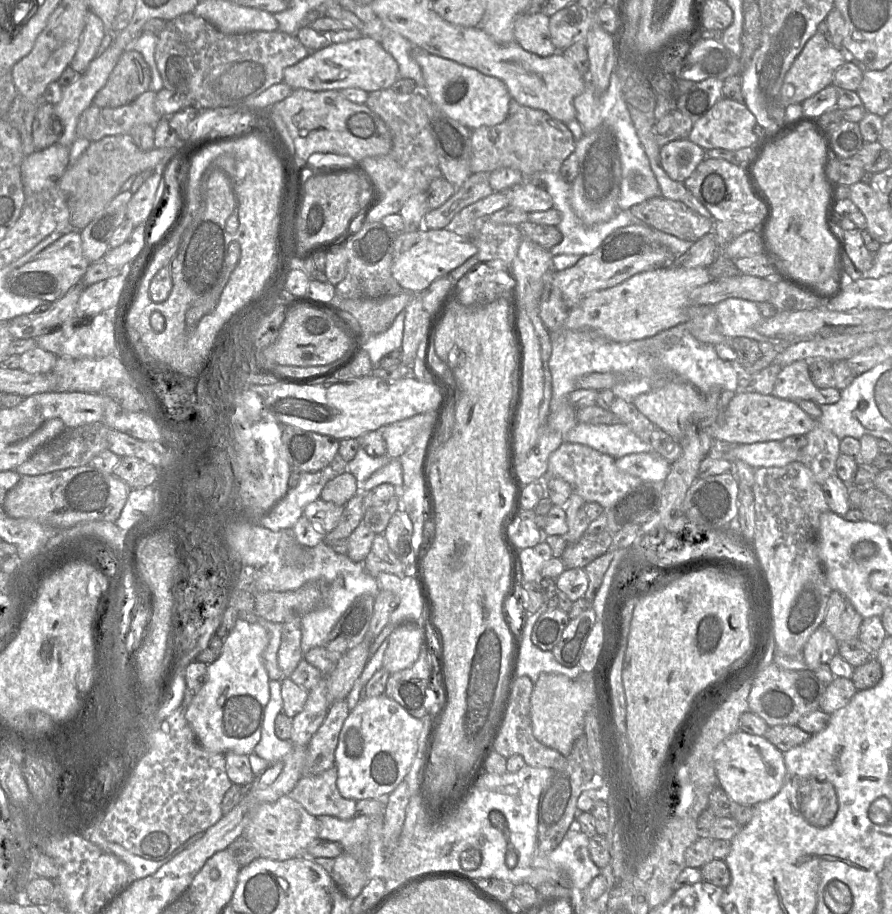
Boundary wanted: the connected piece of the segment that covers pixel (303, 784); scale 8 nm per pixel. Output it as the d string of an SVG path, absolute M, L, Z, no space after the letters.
M333 767L313 776L302 776L288 796L297 801L311 815L330 815L339 819L347 820L356 816L356 801L342 797L336 786L337 768Z

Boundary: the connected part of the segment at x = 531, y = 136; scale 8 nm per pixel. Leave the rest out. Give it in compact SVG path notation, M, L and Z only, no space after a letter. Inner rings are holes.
M513 98L505 121L495 126L481 126L471 130L471 142L472 174L513 168L525 178L531 178L540 172L559 172L562 163L575 151L576 146L575 138L566 124L543 110L521 106Z

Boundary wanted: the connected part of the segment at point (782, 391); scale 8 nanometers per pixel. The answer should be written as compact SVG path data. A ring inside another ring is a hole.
M795 361L778 375L773 395L786 400L813 400L820 389L811 380L809 361Z

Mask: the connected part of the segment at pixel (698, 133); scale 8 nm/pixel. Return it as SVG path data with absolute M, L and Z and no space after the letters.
M722 97L704 116L694 123L688 139L704 150L725 149L735 151L753 146L756 143L759 139L754 133L756 124L756 117L744 102Z

